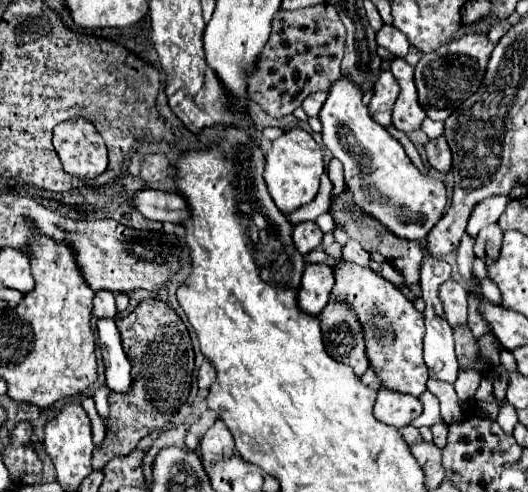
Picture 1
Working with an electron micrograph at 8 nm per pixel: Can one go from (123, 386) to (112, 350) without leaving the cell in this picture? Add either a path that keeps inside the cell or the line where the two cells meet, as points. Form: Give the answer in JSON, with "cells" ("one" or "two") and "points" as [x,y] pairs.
{"cells":"one","points":[[117,376]]}

